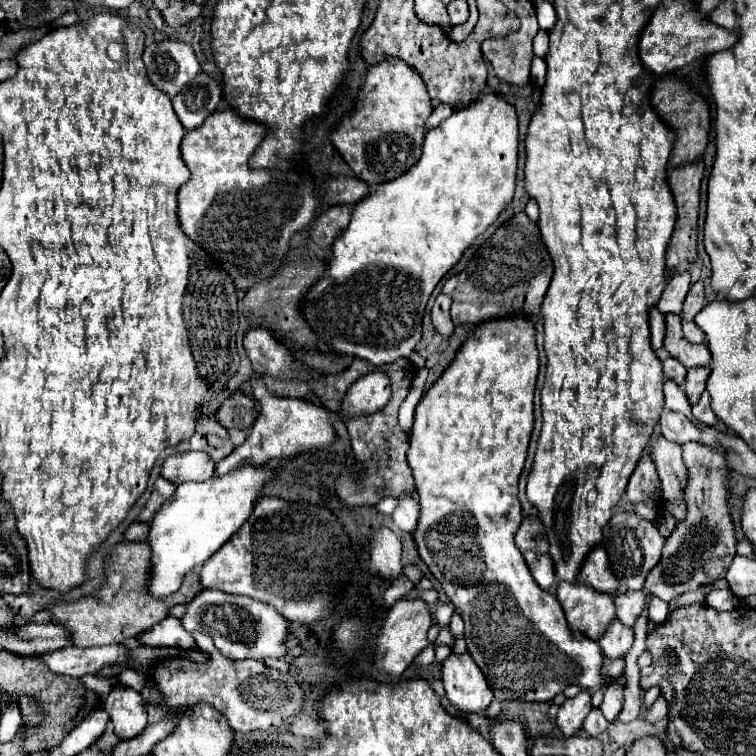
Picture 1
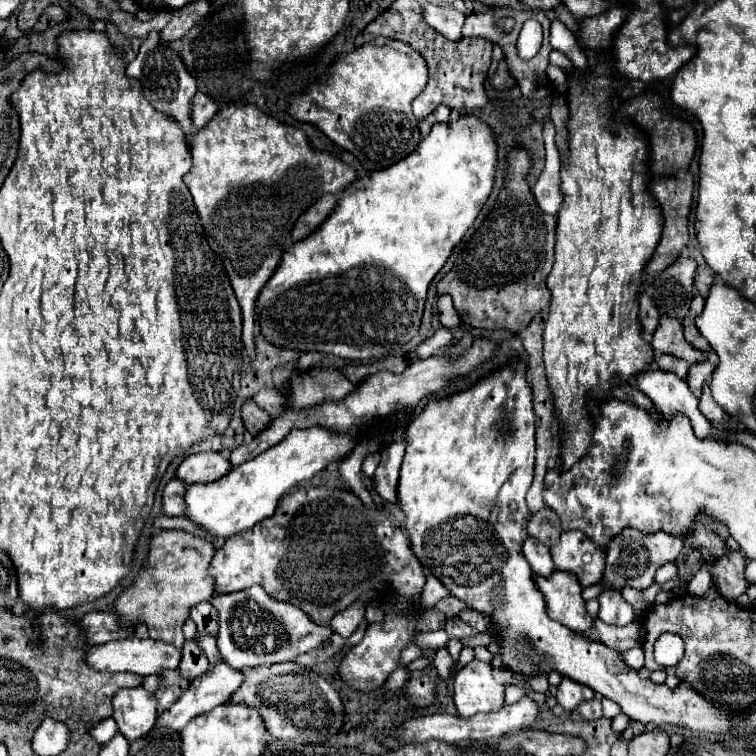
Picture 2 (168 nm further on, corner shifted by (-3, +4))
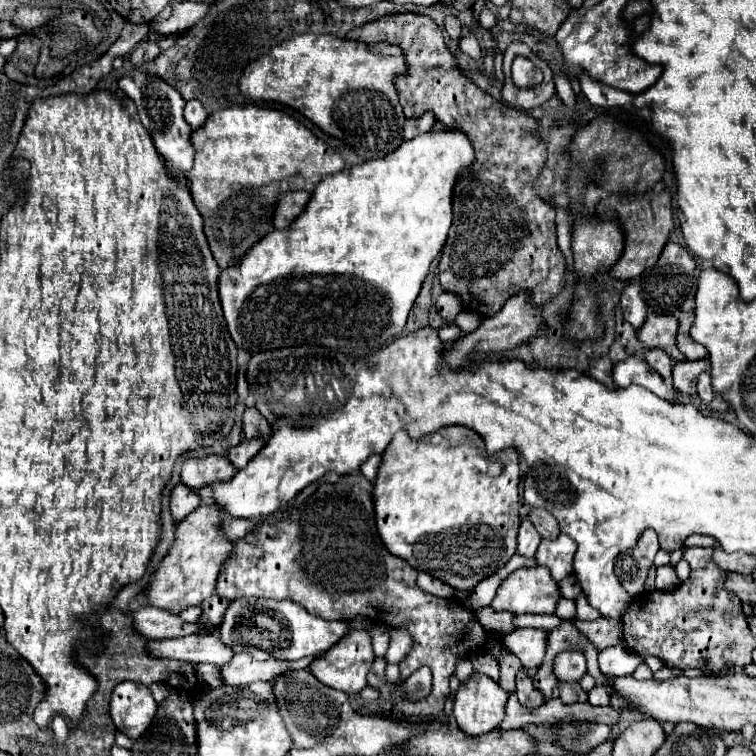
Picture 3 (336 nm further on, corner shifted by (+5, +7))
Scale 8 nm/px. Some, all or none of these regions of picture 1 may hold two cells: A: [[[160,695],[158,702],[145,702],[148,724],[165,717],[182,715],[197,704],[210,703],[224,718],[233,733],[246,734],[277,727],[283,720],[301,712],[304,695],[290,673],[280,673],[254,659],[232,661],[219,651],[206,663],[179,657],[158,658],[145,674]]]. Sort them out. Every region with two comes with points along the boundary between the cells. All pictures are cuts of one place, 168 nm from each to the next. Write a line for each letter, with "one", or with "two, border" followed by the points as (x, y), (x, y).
A: one

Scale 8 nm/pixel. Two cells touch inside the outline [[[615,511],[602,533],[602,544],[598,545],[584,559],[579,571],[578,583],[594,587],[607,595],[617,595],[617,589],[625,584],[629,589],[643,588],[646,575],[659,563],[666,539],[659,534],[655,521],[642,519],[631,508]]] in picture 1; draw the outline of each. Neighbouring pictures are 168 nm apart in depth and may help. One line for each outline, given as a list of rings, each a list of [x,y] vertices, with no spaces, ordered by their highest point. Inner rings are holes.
[[[631,508],[615,511],[608,521],[602,533],[602,547],[608,555],[608,559],[616,578],[629,589],[639,590],[643,588],[646,575],[659,563],[662,555],[663,544],[666,539],[659,534],[655,521],[642,519]]]
[[[602,544],[595,547],[584,559],[582,570],[579,571],[578,583],[594,587],[595,590],[607,595],[617,595],[617,589],[622,582],[614,575]]]

